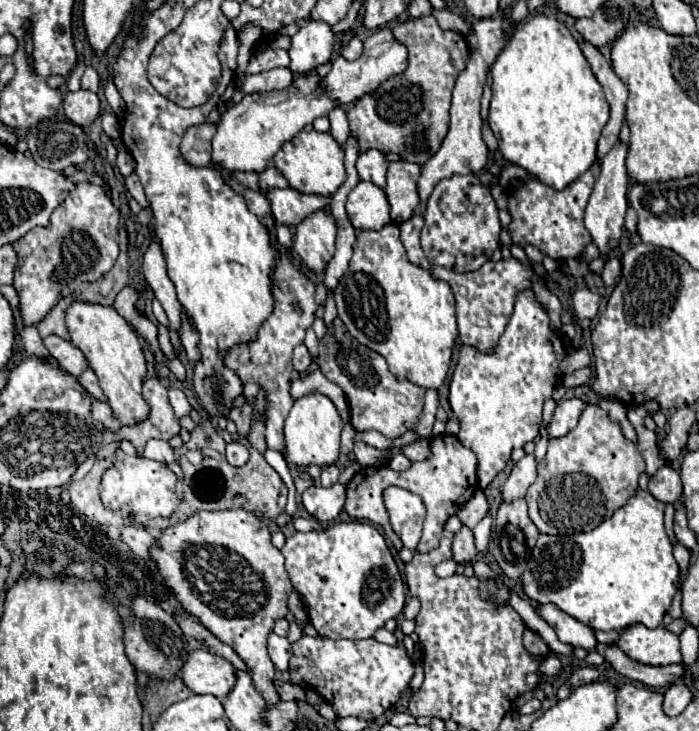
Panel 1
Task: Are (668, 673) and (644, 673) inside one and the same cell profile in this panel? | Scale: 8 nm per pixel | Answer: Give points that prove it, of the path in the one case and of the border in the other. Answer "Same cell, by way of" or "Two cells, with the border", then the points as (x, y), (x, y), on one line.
Same cell, by way of (656, 671)

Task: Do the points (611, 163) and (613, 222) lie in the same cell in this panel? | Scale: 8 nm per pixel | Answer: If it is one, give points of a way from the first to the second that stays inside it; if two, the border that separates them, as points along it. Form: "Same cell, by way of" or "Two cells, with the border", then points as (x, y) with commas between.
Same cell, by way of (618, 166)

